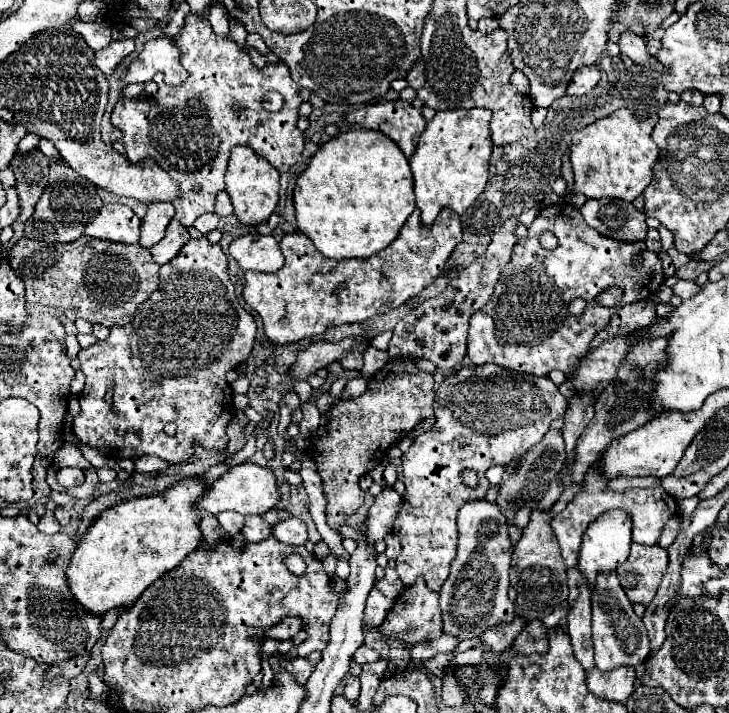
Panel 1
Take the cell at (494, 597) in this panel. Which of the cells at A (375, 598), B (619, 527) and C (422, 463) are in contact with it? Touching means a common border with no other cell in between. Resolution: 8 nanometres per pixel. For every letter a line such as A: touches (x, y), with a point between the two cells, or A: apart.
A: apart
B: apart
C: touches (450, 566)

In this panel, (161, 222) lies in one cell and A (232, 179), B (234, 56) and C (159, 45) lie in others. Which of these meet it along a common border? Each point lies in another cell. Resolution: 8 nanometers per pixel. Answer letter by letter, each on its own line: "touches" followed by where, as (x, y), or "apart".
A: apart
B: touches (174, 209)
C: apart

